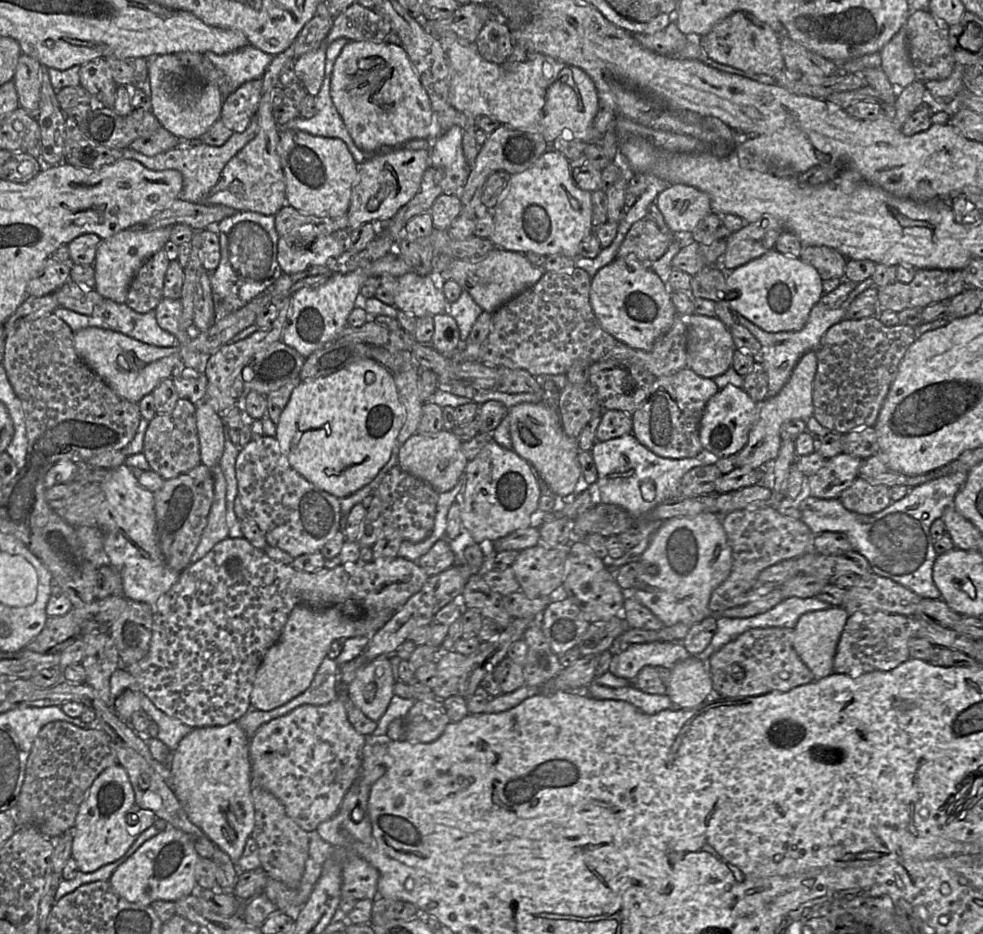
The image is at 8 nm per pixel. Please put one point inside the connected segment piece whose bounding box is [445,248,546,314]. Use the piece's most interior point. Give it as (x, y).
(501, 275)

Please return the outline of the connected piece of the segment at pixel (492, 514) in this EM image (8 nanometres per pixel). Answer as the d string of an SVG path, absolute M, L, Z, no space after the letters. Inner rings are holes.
M492 440L465 467L465 485L458 501L462 526L469 532L474 543L490 545L513 531L529 528L531 515L538 508L540 496L539 478L532 466L513 449L501 447Z

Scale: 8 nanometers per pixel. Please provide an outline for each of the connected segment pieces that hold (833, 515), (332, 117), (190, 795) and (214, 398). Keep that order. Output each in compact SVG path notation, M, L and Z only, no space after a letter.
M958 472L915 486L902 499L869 515L847 510L838 498L829 500L807 496L798 503L800 520L814 535L825 531L846 534L852 550L866 558L872 573L889 578L922 598L941 599L941 593L932 578L933 565L938 555L934 550L930 526L936 519L941 519L948 507L953 506L967 474Z
M339 38L334 40L327 48L326 50L326 57L325 57L325 74L324 74L324 80L322 83L322 86L319 90L319 93L315 97L315 104L317 108L317 113L312 117L312 118L295 118L293 120L290 120L284 125L279 126L279 131L283 129L296 129L300 131L307 132L311 135L314 136L320 136L320 137L327 137L327 138L339 138L343 140L346 145L348 146L349 151L351 152L354 160L358 163L361 164L366 160L369 160L375 156L382 155L384 153L388 153L390 151L393 151L394 149L409 149L409 150L420 150L420 149L425 149L425 150L430 150L432 142L426 139L412 139L409 141L404 142L403 144L397 146L397 147L380 147L376 150L373 151L363 151L359 149L352 137L350 136L347 127L339 115L333 101L331 98L330 94L330 84L331 84L331 77L332 77L332 71L333 71L333 66L335 63L336 58L340 54L342 48L349 42L347 38Z
M236 721L225 726L192 728L180 741L169 760L169 787L183 807L189 820L202 830L208 839L236 863L254 828L254 804L251 795L251 764L249 742Z
M285 297L283 300L272 300L271 303L278 307L278 314L268 329L258 330L248 338L238 342L225 344L211 354L205 370L208 386L202 401L207 402L221 417L227 410L237 405L240 397L245 397L245 378L247 373L252 370L255 358L260 353L265 352L273 343L281 341L282 331L290 308L290 301L291 297Z

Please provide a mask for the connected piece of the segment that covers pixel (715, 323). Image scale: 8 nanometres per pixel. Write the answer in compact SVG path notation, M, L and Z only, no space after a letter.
M691 314L682 321L686 326L686 368L713 379L732 367L736 348L729 327L716 316Z

